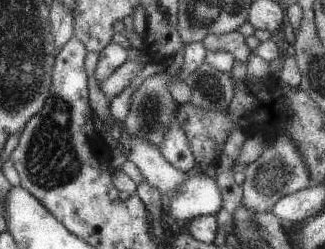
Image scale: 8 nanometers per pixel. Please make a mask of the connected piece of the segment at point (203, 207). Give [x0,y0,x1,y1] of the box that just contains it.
[168,171,225,220]

